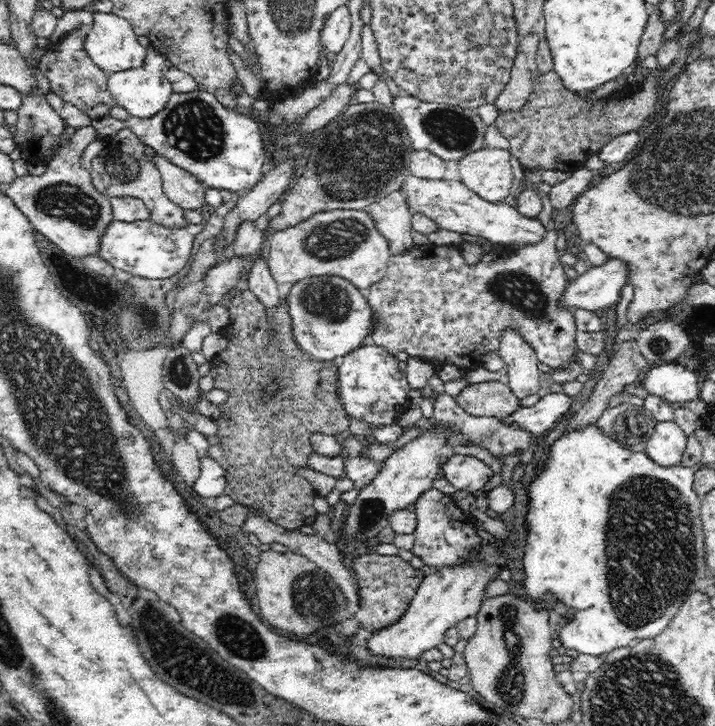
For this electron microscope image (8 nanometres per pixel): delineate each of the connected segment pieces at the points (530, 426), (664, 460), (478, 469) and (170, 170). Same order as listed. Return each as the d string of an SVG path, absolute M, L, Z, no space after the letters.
M564 391L558 394L549 393L541 397L540 401L530 408L520 407L503 422L507 426L517 426L520 429L532 431L536 437L557 425L565 414L568 414L572 404L574 404L573 398L570 398Z
M657 422L648 438L645 453L662 467L680 464L687 450L688 437L676 422Z
M456 454L442 465L442 477L447 478L457 490L473 493L480 490L494 475L484 461L474 456Z
M154 152L153 165L163 179L163 192L180 208L198 210L207 206L205 199L207 186L190 175L190 172L172 164L167 158Z

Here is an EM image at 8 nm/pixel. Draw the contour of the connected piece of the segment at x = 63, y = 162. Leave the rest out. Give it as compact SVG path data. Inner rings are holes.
M92 125L77 129L67 146L56 148L56 156L46 164L44 174L17 177L10 185L2 185L3 192L27 216L33 228L69 257L98 255L102 236L114 221L110 199L94 187L90 171L80 165L82 152L96 135Z

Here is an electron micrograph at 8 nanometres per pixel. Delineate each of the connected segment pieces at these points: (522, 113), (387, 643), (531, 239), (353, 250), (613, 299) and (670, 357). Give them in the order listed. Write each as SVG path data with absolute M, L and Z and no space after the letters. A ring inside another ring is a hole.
M656 67L651 70L648 77L644 77L641 73L620 75L590 91L586 98L566 89L556 71L538 74L534 79L529 99L524 106L517 111L498 112L494 125L510 143L509 152L516 160L518 159L516 162L519 162L522 168L538 168L546 171L562 169L564 172L580 175L581 171L584 171L584 162L589 154L597 154L605 144L620 134L636 131L645 122L648 114L654 114L658 96L656 82L658 78L662 78L665 71L657 70Z
M482 544L468 562L464 564L444 564L434 573L425 576L416 589L408 610L398 622L376 632L366 644L368 651L378 659L390 661L394 658L422 658L425 650L438 646L444 640L444 633L457 622L475 614L486 596L486 586L500 574L506 558L492 544Z
M408 174L401 188L412 214L422 212L436 221L438 228L486 238L496 248L503 248L505 244L532 246L539 244L547 234L547 228L536 217L522 215L508 203L484 200L460 181L420 179Z
M328 209L268 236L268 267L278 284L297 283L311 276L340 276L360 290L369 288L387 272L391 255L388 239L365 209Z
M608 258L602 266L589 266L585 273L578 275L574 281L569 281L559 304L572 311L581 308L588 312L615 306L628 278L627 264L620 259Z
M672 319L648 325L637 341L640 353L650 366L673 362L689 344L685 329Z

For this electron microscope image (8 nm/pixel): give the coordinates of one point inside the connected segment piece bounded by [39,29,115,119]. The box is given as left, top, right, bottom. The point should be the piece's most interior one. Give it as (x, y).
(72, 75)

